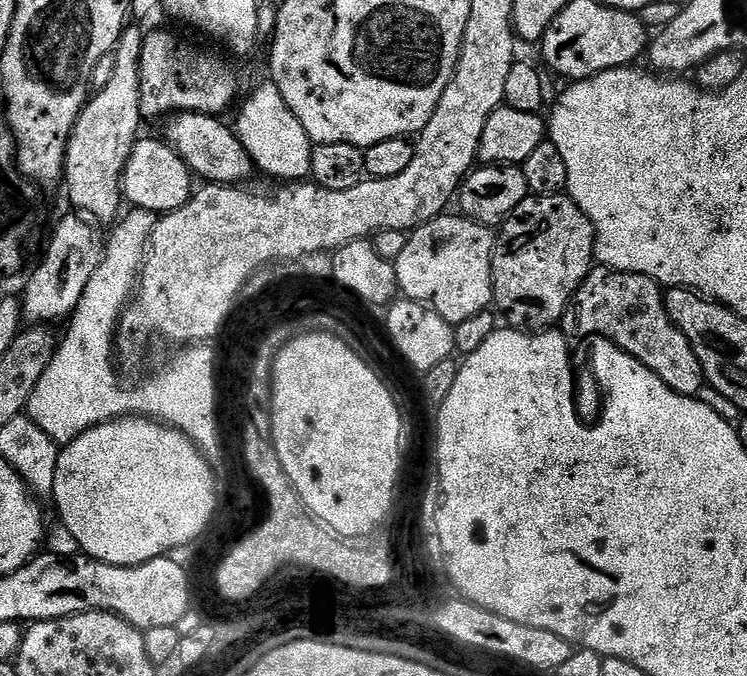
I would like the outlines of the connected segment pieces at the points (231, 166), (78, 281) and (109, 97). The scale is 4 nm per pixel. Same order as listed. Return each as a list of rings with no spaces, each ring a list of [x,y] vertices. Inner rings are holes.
[[[177,112],[167,121],[167,143],[172,145],[173,150],[186,162],[186,166],[201,181],[210,184],[226,184],[240,186],[251,178],[254,173],[254,165],[250,154],[242,146],[235,131],[224,125],[223,119],[197,112]]]
[[[76,214],[71,215],[53,230],[52,237],[48,240],[48,249],[44,252],[44,261],[33,270],[32,277],[29,278],[28,285],[24,288],[22,316],[25,321],[36,326],[52,326],[55,325],[55,320],[67,321],[76,311],[78,302],[86,290],[86,282],[90,282],[90,274],[94,274],[94,270],[98,270],[98,266],[103,260],[105,241],[102,236],[100,238],[99,234],[91,228],[93,225],[87,219]]]
[[[132,26],[125,27],[121,33],[112,52],[114,74],[110,82],[97,91],[80,111],[78,122],[68,139],[64,159],[63,183],[66,188],[68,184],[68,200],[77,208],[73,209],[93,221],[101,220],[108,225],[121,215],[120,179],[132,148],[141,135],[140,59],[144,38],[145,33]]]

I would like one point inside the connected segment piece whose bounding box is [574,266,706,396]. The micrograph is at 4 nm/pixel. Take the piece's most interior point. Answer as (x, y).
(628, 308)

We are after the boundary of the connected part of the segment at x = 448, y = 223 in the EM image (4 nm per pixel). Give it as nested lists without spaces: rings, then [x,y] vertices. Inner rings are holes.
[[[441,214],[428,224],[415,229],[408,236],[402,254],[396,259],[396,277],[400,292],[409,300],[416,300],[433,308],[439,316],[453,326],[474,318],[474,314],[489,311],[492,299],[492,247],[496,244],[493,229],[477,220],[469,220],[463,214]]]

